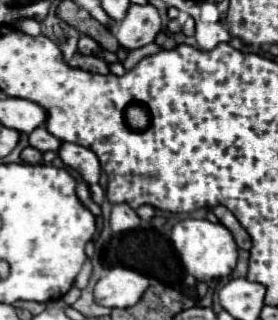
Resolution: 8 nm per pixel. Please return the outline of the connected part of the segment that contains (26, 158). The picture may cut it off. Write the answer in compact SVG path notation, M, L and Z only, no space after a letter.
M28 146L28 148L24 148L24 150L20 152L20 158L22 158L22 162L26 162L26 164L40 164L40 162L42 162L42 152L36 150L36 148L32 148L32 146Z

